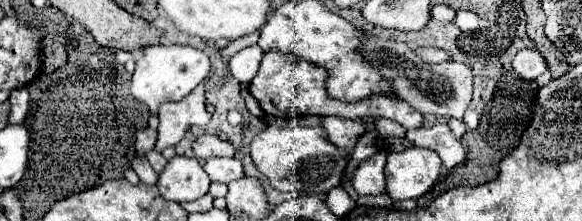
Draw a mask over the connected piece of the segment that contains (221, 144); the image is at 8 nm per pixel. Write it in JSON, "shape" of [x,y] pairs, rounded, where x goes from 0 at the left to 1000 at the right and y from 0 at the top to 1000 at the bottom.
{"shape":[[[344,611],[333,656],[333,701],[340,719],[361,719],[361,710],[399,710],[402,701],[402,665],[395,638],[381,638],[371,611]]]}

